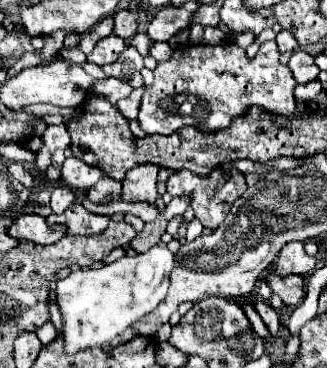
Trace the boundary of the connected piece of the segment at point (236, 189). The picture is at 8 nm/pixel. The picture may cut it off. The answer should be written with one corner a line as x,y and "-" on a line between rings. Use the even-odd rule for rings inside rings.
231,167
227,171
225,169
215,169
215,173
211,173
211,177
199,177
195,173
191,173
191,171
175,171
167,179
167,193
173,195
173,197
187,195
191,199
191,203
193,203
195,217
203,223
203,227
207,227
211,231
217,229
223,223
223,219
229,213
233,201
239,199
245,193
245,189
247,189
245,175
235,167
-
221,179
223,179
223,183
221,183

